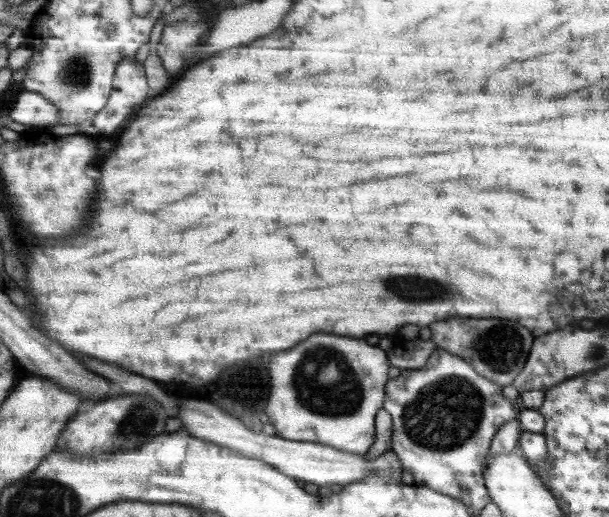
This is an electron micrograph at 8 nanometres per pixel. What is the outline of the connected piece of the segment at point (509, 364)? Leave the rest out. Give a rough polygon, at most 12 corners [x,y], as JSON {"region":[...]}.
{"region":[[506,319],[430,325],[438,348],[510,385],[534,337]]}

